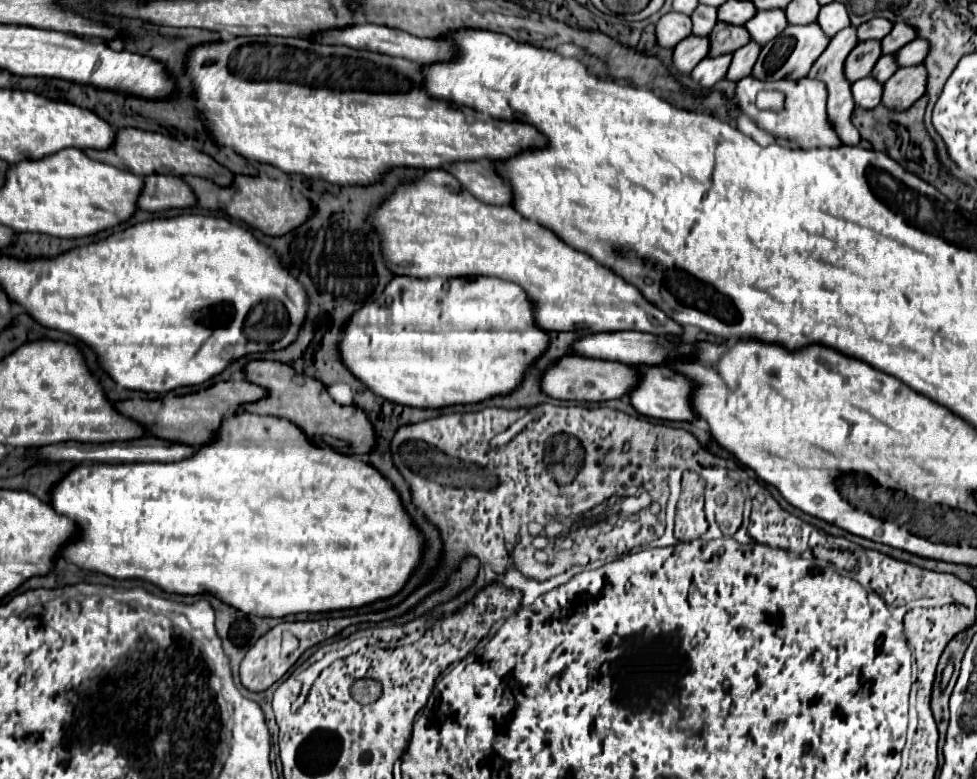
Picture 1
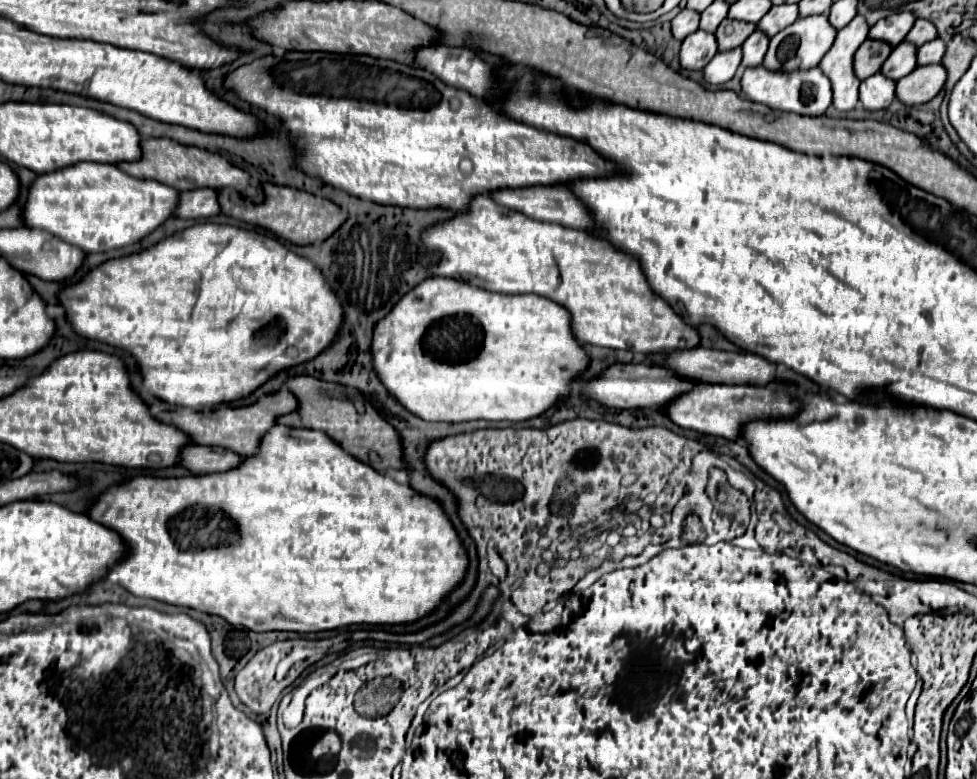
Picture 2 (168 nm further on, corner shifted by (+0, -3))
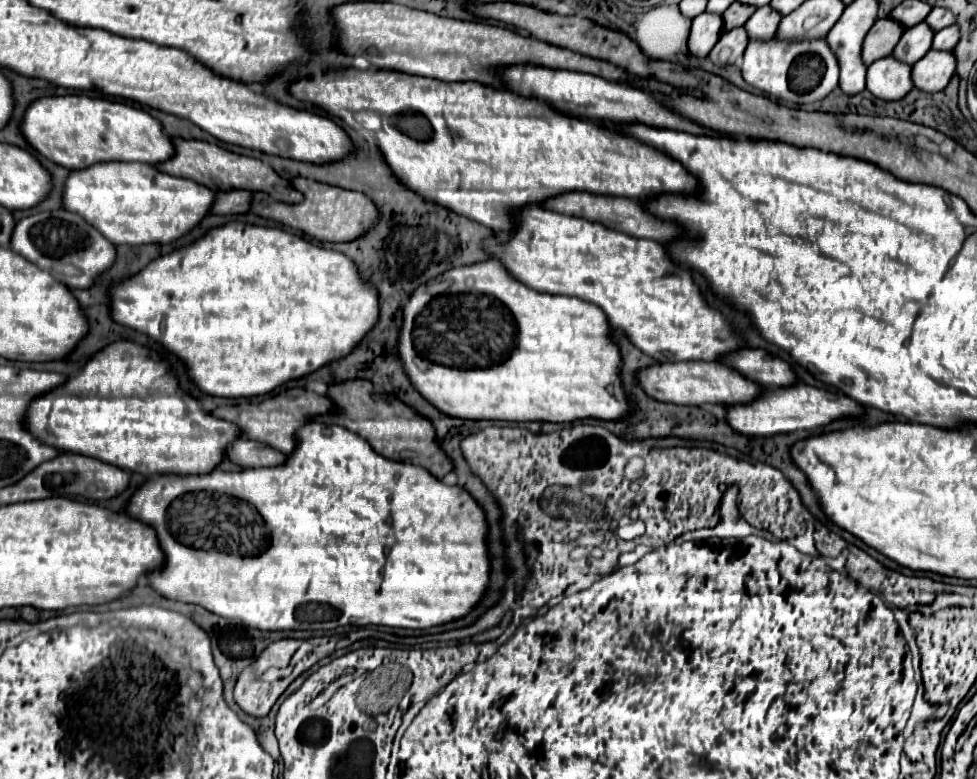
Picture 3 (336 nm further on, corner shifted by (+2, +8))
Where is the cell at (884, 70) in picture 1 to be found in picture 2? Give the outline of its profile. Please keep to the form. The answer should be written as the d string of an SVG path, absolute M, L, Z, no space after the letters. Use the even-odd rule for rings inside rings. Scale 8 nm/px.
M900 42L892 48L892 54L882 66L882 74L892 80L900 80L916 68L916 46L910 42Z

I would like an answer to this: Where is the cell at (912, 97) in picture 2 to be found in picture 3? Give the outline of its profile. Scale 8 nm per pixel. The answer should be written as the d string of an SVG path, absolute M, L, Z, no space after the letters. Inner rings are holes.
M930 51L912 67L912 81L918 89L934 93L946 89L956 71L956 57L952 51Z

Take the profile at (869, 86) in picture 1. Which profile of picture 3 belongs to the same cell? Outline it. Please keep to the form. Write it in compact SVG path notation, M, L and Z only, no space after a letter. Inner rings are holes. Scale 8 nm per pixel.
M892 55L890 57L884 57L884 59L878 59L878 61L874 61L868 67L866 89L874 97L878 97L882 101L900 101L900 99L904 99L914 89L914 83L912 83L912 67L910 65L904 65L902 61L896 61Z

